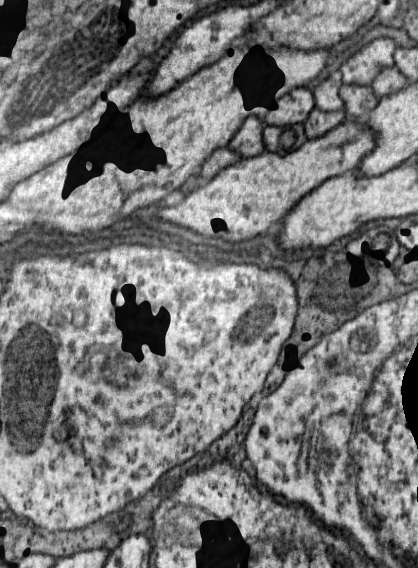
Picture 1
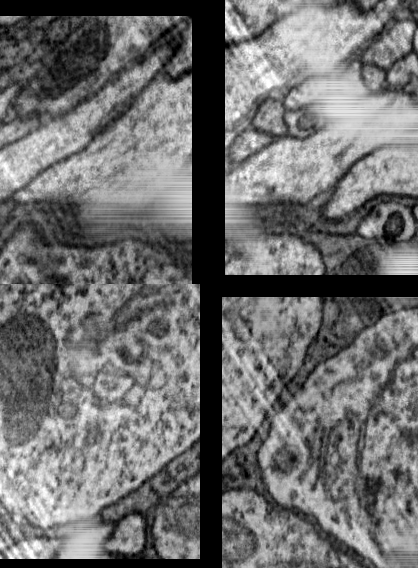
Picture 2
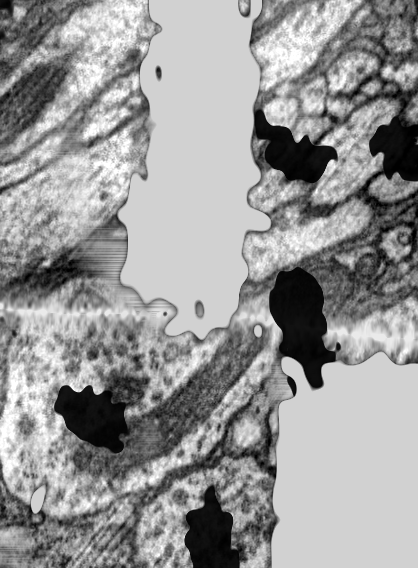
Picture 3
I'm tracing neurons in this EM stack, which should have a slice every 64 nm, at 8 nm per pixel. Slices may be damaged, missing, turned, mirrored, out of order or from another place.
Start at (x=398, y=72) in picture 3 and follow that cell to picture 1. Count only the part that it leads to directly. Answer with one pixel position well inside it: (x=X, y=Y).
(x=414, y=63)

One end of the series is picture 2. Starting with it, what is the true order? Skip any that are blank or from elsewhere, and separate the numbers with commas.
2, 1, 3

